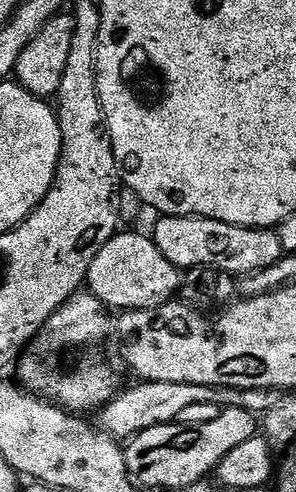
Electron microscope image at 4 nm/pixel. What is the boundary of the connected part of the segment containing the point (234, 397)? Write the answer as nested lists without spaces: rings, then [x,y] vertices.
[[[139,381],[138,386],[130,386],[123,389],[114,399],[97,411],[96,422],[101,429],[105,430],[112,438],[119,440],[129,440],[135,434],[144,432],[148,428],[163,426],[169,422],[178,421],[180,412],[185,412],[188,408],[193,408],[196,404],[216,404],[223,408],[244,408],[250,414],[255,416],[265,416],[270,410],[273,410],[280,401],[280,394],[277,390],[237,390],[227,386],[205,386],[204,384],[176,384],[175,382],[144,382]]]

